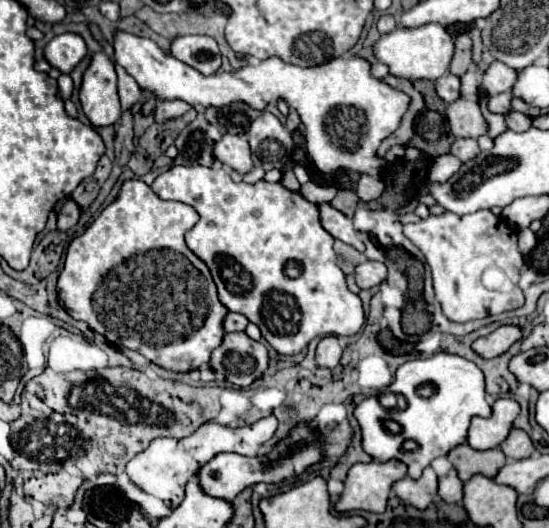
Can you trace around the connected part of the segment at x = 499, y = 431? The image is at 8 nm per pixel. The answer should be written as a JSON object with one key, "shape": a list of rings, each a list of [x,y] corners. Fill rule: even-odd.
{"shape":[[[498,398],[492,404],[492,416],[480,418],[474,416],[468,430],[468,444],[474,450],[490,450],[496,448],[508,432],[512,430],[512,422],[520,414],[520,406],[512,398]]]}

